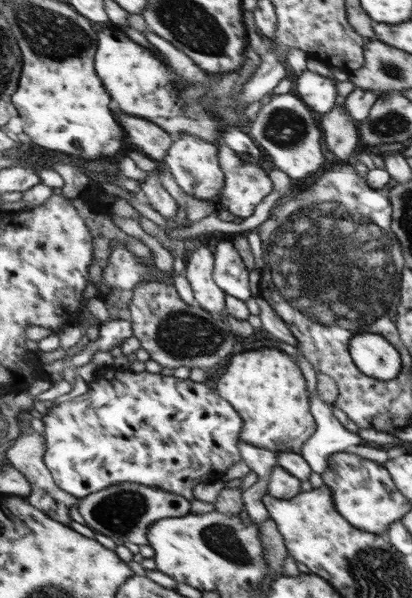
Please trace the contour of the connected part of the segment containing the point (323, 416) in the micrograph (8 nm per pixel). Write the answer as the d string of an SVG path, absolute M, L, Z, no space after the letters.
M317 388L311 396L312 413L317 431L305 442L301 455L310 463L312 470L320 475L328 468L328 459L338 452L350 452L353 447L377 447L375 442L363 440L358 434L350 434L331 415L333 405L327 403Z

